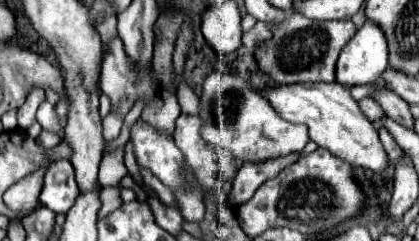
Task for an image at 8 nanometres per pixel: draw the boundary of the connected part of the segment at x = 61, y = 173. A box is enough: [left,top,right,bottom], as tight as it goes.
[40,161,80,213]

